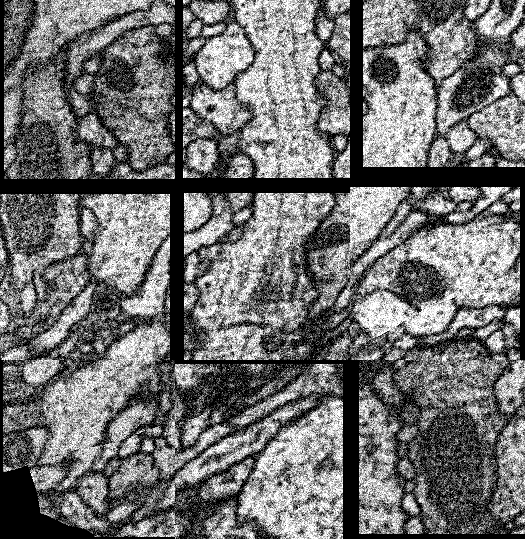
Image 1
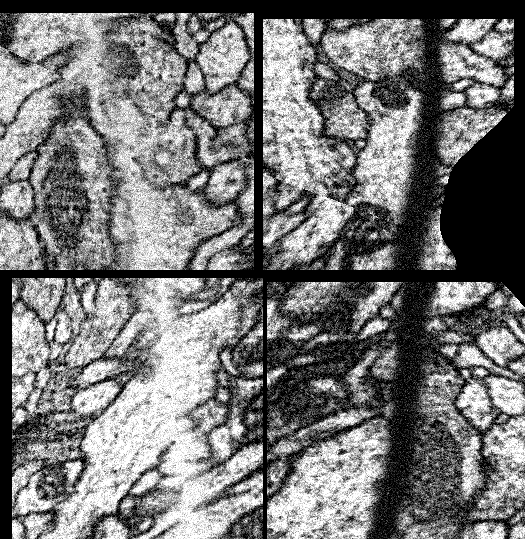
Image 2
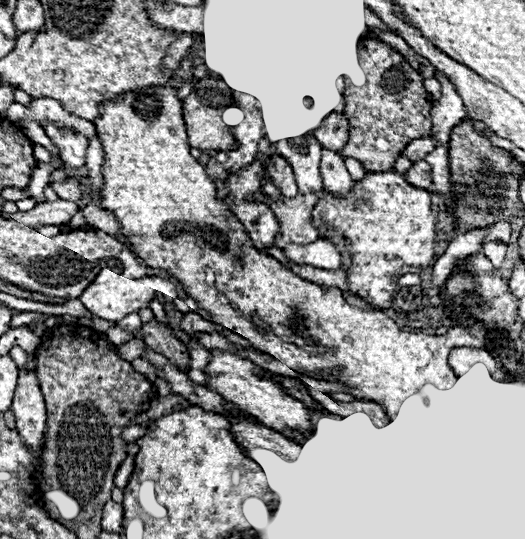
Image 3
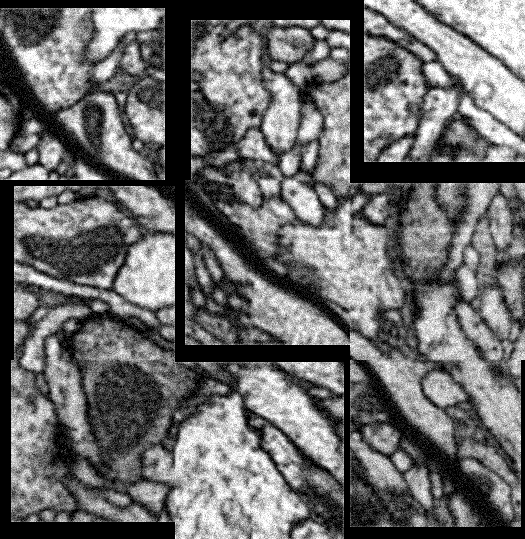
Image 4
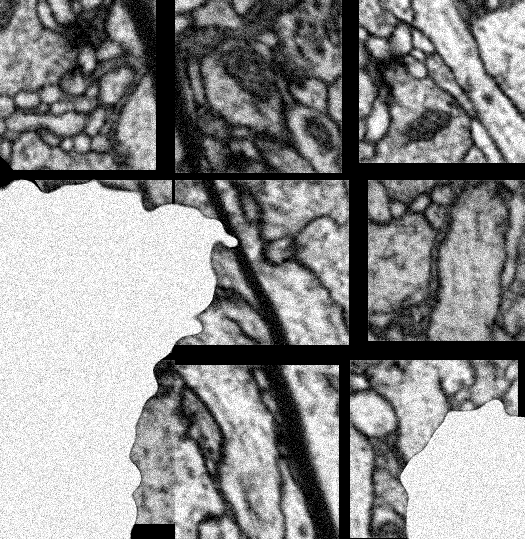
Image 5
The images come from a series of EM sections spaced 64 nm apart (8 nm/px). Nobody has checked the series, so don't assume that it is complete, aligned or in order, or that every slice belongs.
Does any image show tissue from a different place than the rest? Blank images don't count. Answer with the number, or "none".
none

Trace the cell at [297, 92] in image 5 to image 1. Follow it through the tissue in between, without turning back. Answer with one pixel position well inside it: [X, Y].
[220, 107]

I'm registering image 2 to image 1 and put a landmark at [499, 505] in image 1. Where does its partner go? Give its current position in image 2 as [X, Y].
[494, 497]

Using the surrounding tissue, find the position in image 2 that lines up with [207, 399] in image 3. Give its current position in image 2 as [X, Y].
[329, 427]

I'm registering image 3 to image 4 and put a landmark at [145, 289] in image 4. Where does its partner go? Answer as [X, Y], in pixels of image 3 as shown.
[113, 301]

